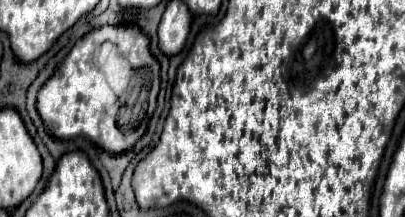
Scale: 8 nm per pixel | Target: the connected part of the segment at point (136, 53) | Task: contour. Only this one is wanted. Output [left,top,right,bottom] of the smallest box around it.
[37,26,159,154]

